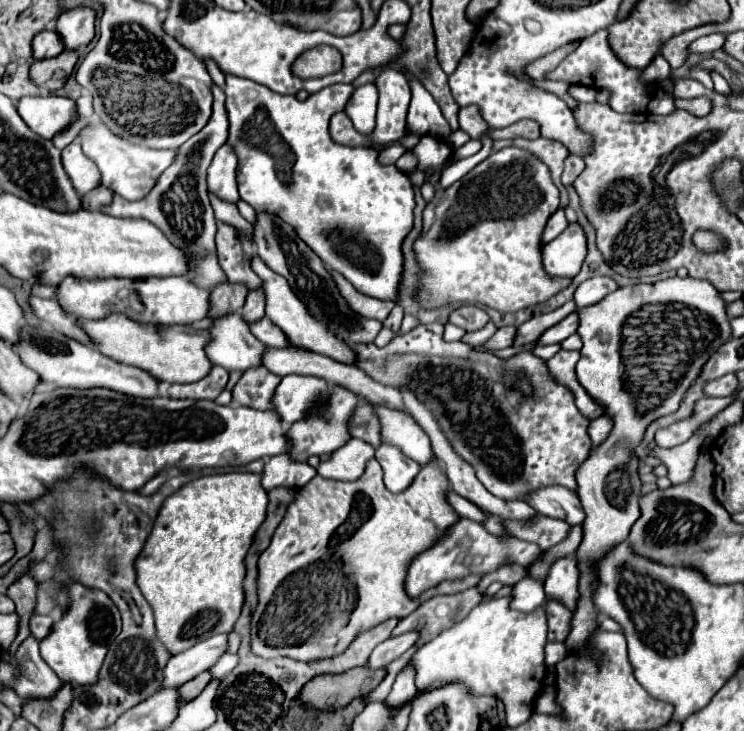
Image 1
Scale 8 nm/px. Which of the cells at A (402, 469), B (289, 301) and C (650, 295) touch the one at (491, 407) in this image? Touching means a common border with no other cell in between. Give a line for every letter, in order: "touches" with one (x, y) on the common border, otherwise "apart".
A: apart
B: touches (354, 354)
C: touches (577, 468)

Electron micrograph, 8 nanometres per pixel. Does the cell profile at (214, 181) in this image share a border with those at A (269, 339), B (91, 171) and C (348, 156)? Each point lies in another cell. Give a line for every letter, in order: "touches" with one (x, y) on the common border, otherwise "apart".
A: apart
B: apart
C: touches (236, 168)

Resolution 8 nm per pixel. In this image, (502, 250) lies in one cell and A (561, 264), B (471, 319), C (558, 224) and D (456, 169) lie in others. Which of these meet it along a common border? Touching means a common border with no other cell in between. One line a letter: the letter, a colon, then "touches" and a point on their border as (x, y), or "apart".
A: touches (548, 271)
B: touches (470, 302)
C: touches (546, 223)
D: touches (465, 174)

